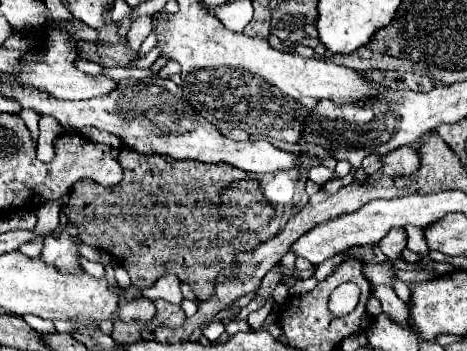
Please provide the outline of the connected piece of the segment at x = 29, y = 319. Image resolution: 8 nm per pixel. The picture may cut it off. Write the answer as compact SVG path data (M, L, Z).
M25 316L23 320L25 320L33 330L37 330L37 332L41 332L41 334L53 334L53 332L57 332L55 326L53 326L53 322L45 322L45 320L37 318L37 316Z

